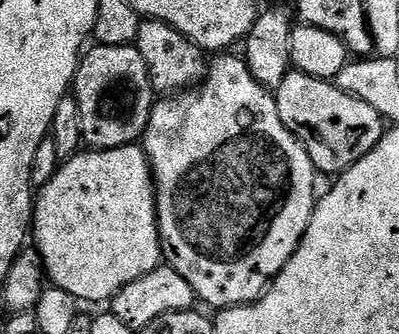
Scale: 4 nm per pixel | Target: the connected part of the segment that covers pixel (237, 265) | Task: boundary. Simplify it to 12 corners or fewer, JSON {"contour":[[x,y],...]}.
{"contour":[[221,53],[143,136],[163,259],[209,307],[261,298],[315,168]]}

